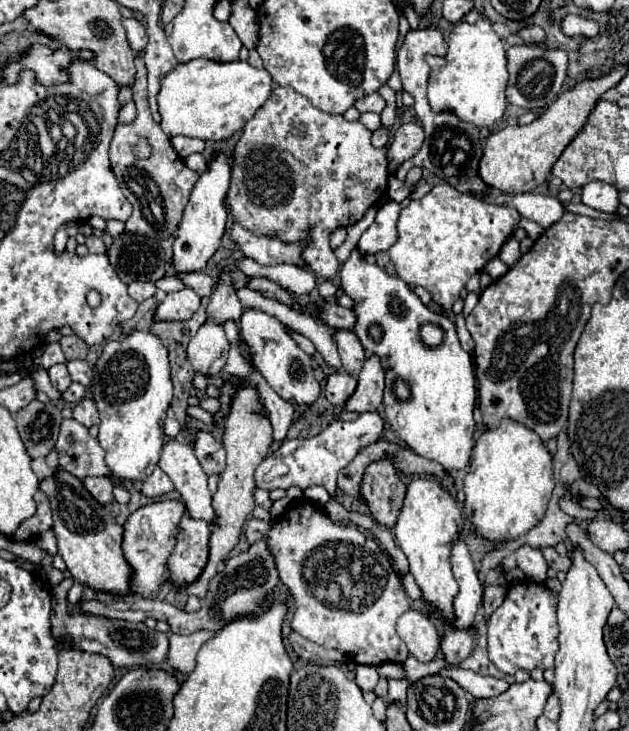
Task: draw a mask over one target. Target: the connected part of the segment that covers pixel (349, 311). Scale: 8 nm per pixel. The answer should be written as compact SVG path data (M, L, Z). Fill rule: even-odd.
M325 302L325 306L321 308L319 316L331 328L337 328L337 330L355 330L355 310L353 308L341 308L337 304Z

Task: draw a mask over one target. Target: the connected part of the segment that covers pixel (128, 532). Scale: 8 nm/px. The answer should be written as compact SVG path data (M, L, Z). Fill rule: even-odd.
M161 500L161 502L153 502L153 504L147 504L147 506L135 510L129 516L129 520L125 522L123 554L135 572L131 578L133 592L137 592L141 596L151 596L155 590L159 590L159 578L165 574L165 562L177 542L177 524L185 512L187 512L187 508L183 502Z

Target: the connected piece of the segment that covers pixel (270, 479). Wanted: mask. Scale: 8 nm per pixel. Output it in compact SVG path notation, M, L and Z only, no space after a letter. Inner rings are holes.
M365 412L365 414L359 414L359 418L351 420L351 422L335 420L325 430L321 430L317 436L313 436L309 440L285 440L277 452L269 454L257 466L257 470L255 470L257 488L263 488L263 490L285 488L287 490L289 486L307 488L313 484L321 484L335 498L339 470L345 468L355 458L355 454L359 450L363 450L363 446L369 446L369 444L375 444L377 440L381 440L383 430L385 430L385 420L379 416L379 412ZM279 462L281 462L281 474L275 476L273 468Z

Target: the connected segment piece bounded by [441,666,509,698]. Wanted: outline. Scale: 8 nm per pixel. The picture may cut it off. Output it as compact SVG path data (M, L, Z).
M449 666L441 672L441 676L449 676L455 680L461 688L465 688L475 698L491 698L503 694L503 690L509 690L509 682L493 676L479 676L471 670L461 670L455 666Z

